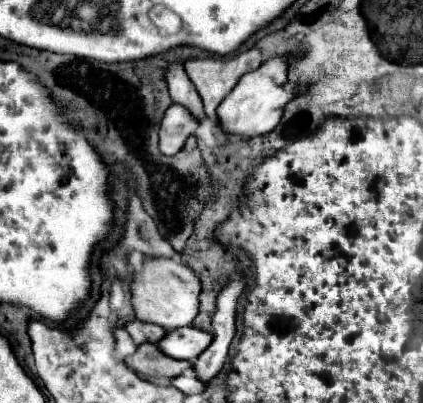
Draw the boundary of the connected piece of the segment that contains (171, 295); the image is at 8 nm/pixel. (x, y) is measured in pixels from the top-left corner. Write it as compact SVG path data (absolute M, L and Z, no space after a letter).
M147 258L143 264L141 278L131 282L131 292L137 320L159 324L165 330L191 326L195 316L199 314L201 282L189 266L175 258Z

